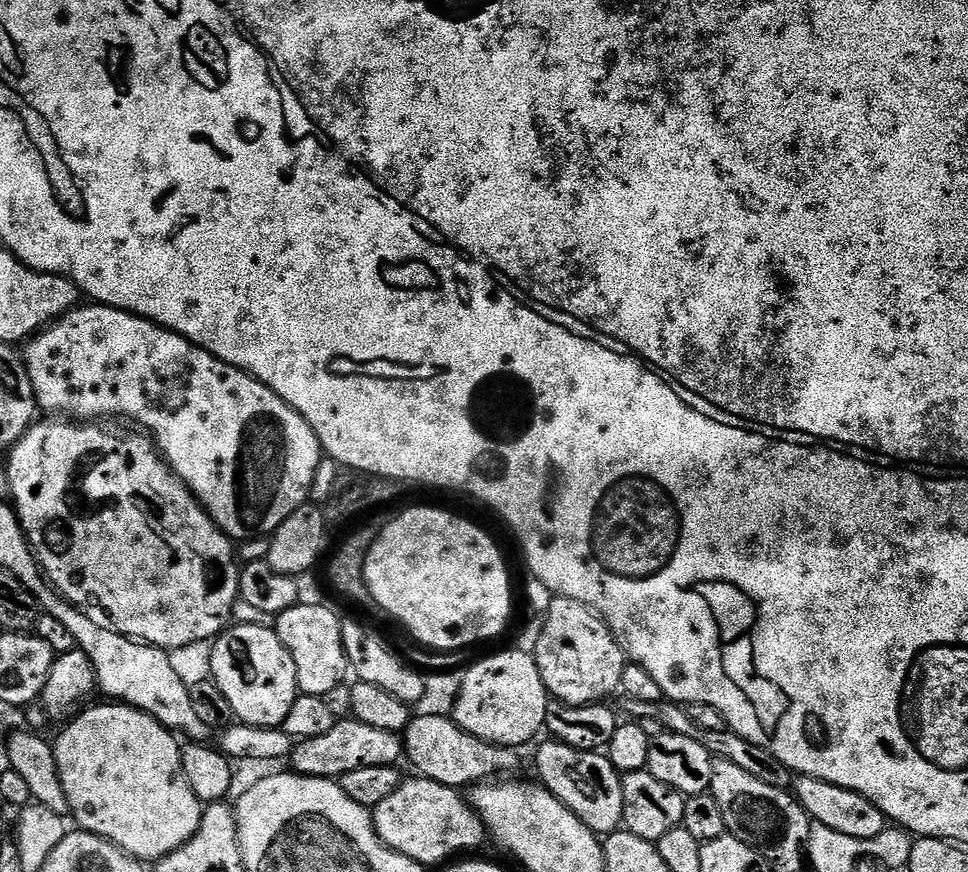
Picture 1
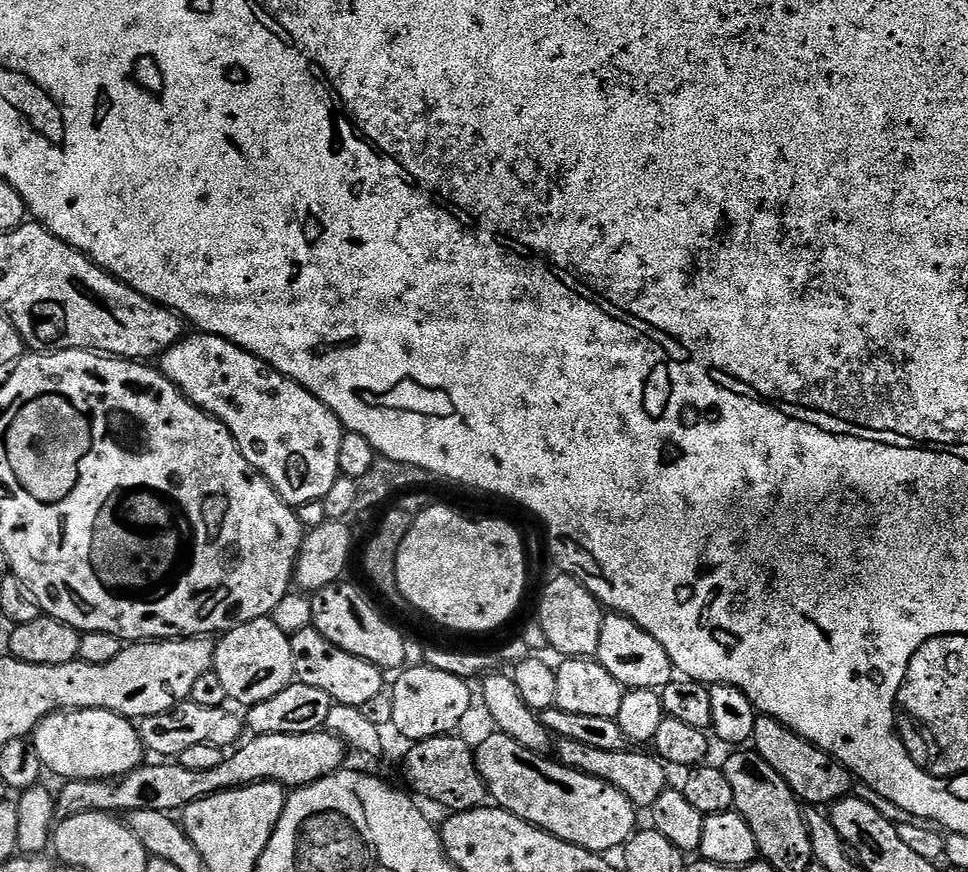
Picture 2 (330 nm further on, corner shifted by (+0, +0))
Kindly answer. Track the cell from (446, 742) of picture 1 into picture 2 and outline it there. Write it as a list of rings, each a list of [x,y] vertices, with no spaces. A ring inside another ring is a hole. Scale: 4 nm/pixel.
[[[493,731],[491,735],[480,745],[477,743],[474,751],[476,765],[495,807],[504,808],[574,846],[601,854],[627,844],[637,831],[638,809],[622,790],[577,768],[568,768],[547,755],[526,750],[526,746],[518,746],[518,742],[506,734]]]

